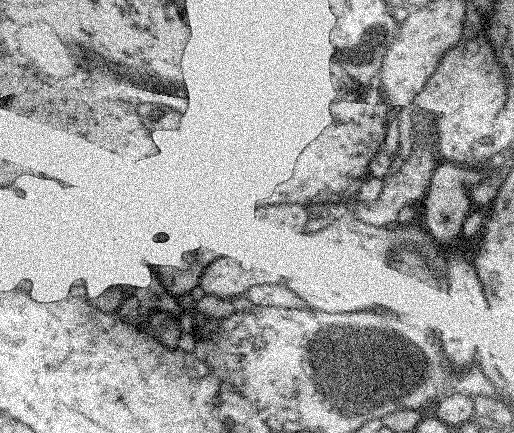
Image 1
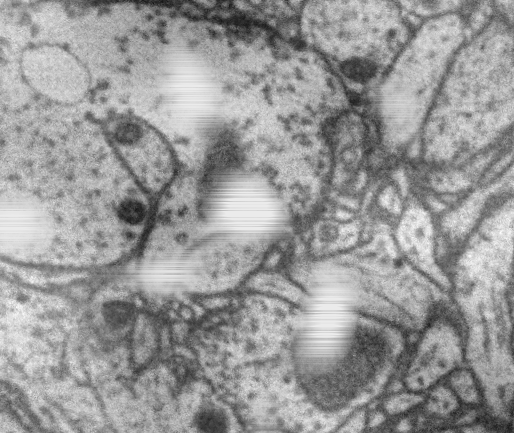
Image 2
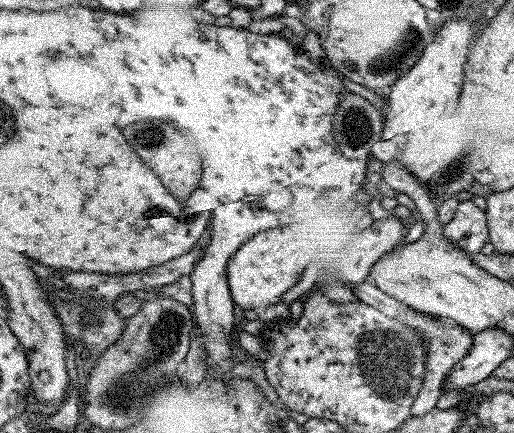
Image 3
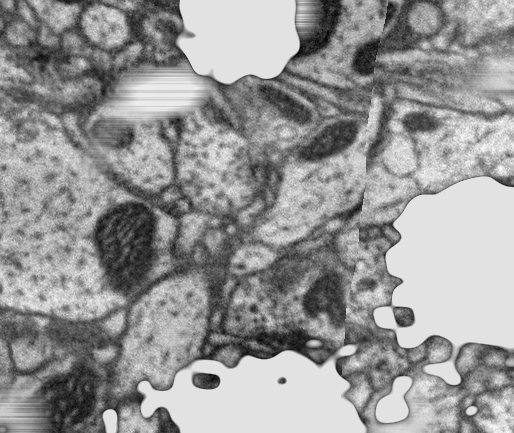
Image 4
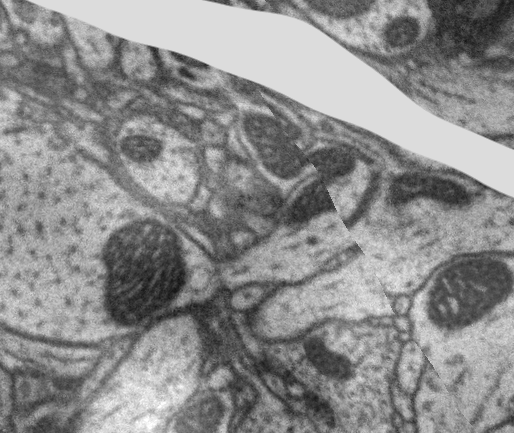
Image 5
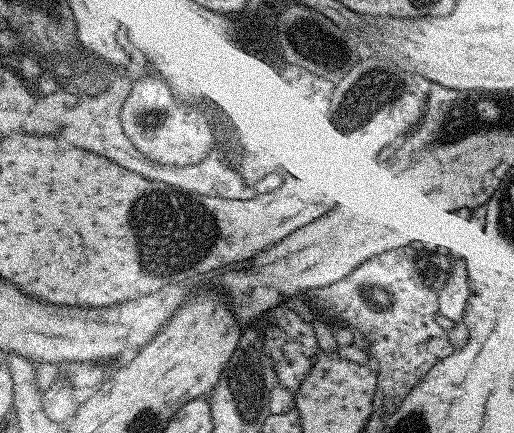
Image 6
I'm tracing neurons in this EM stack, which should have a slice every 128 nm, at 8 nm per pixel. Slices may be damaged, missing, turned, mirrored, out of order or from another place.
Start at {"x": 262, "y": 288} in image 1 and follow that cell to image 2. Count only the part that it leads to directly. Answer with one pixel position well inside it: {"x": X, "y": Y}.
{"x": 275, "y": 283}

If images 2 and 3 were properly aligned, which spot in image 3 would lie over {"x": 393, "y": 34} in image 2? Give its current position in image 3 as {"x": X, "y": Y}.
{"x": 416, "y": 33}

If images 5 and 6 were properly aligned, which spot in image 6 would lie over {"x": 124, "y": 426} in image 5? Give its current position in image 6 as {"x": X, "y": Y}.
{"x": 182, "y": 376}

